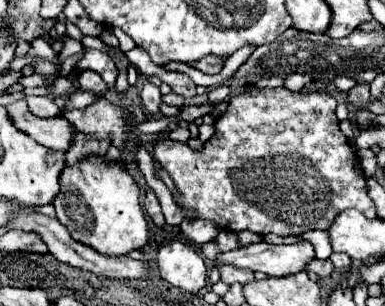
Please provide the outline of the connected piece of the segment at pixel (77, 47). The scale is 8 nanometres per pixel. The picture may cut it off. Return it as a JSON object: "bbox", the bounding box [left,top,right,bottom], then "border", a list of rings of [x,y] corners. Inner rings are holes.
{"bbox":[58,38,83,63],"border":[[[72,38],[64,40],[64,47],[60,54],[58,55],[61,63],[65,61],[66,58],[81,52],[83,50],[83,45],[80,41],[77,41]]]}

